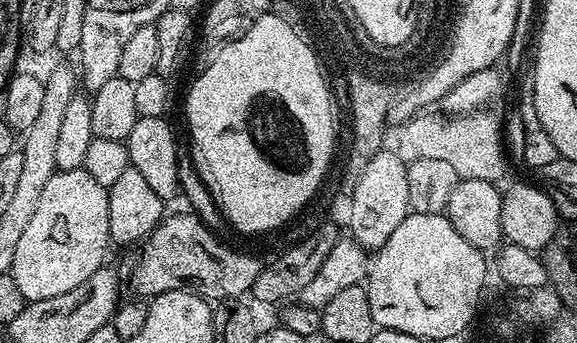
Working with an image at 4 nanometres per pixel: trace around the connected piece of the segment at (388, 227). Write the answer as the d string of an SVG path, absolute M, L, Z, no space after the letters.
M386 148L383 154L378 154L376 162L367 164L362 176L354 186L353 207L351 209L350 231L351 241L357 242L369 252L375 252L390 240L394 228L406 220L410 204L410 191L406 184L408 163L396 154L395 149Z

